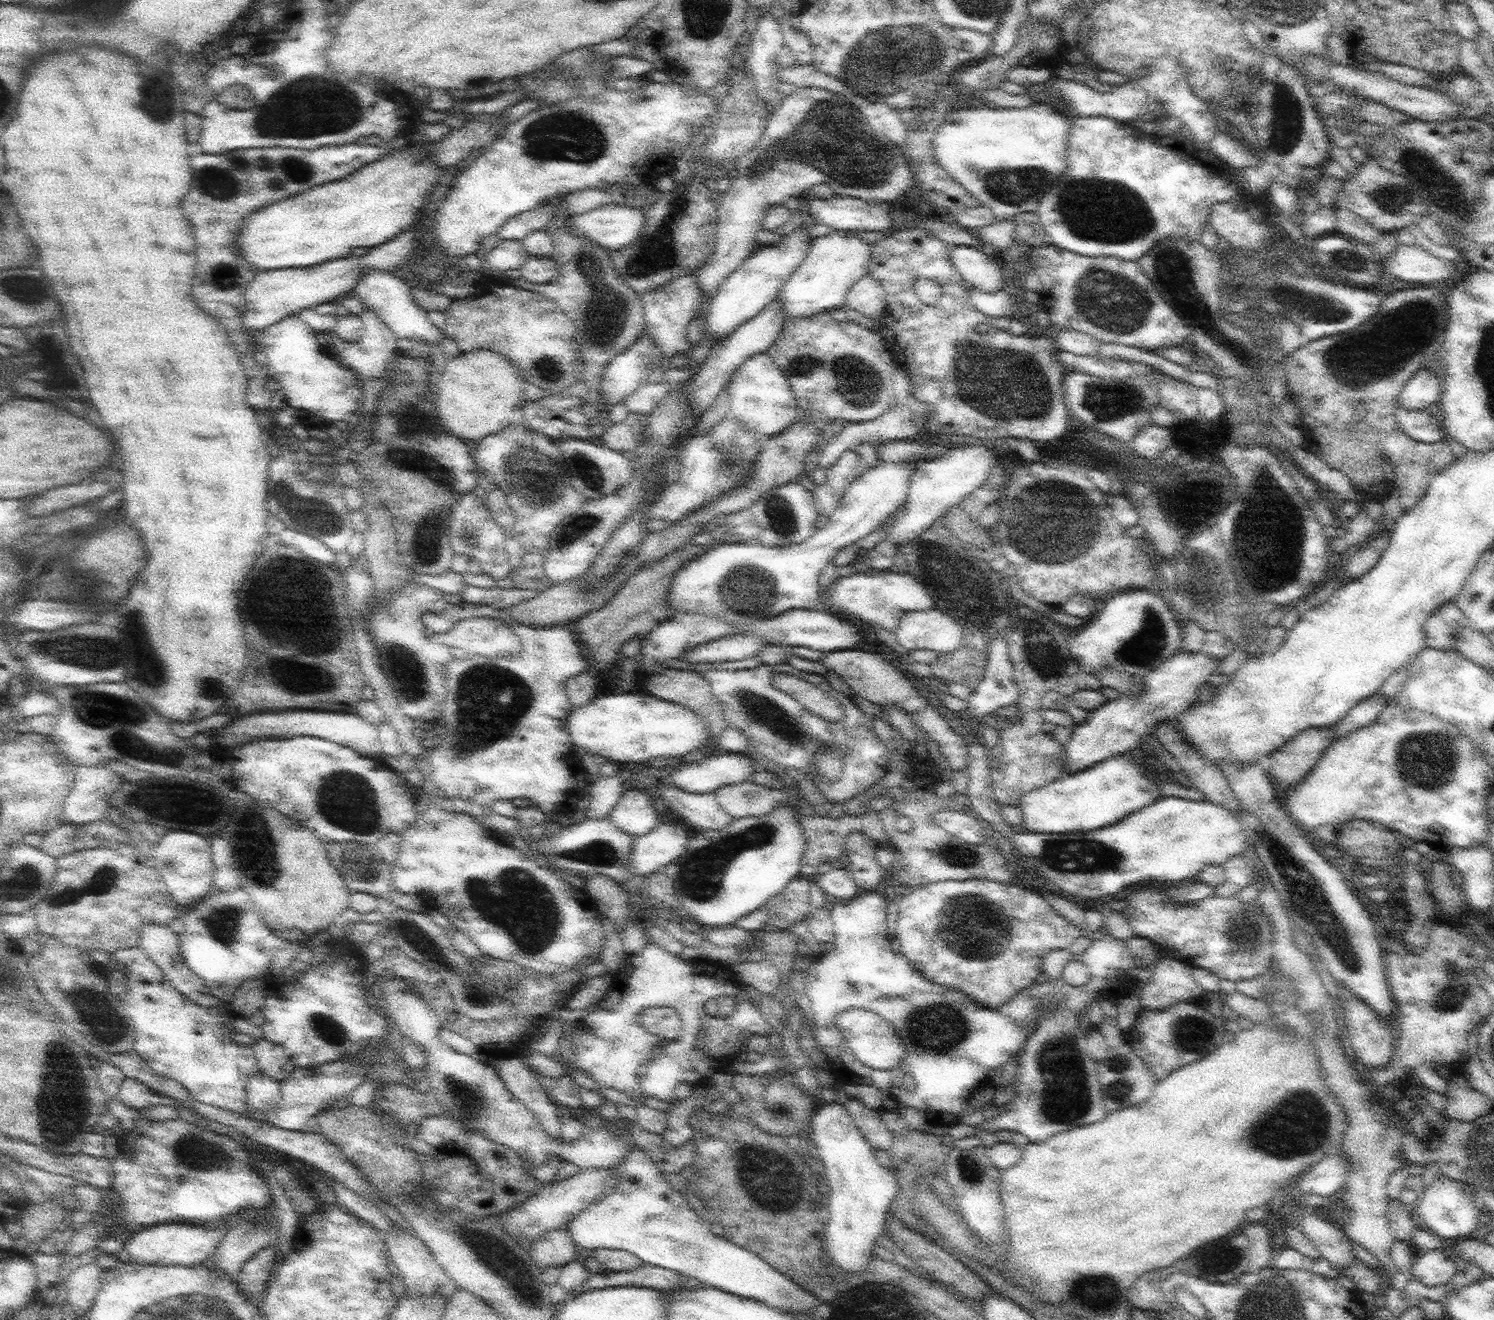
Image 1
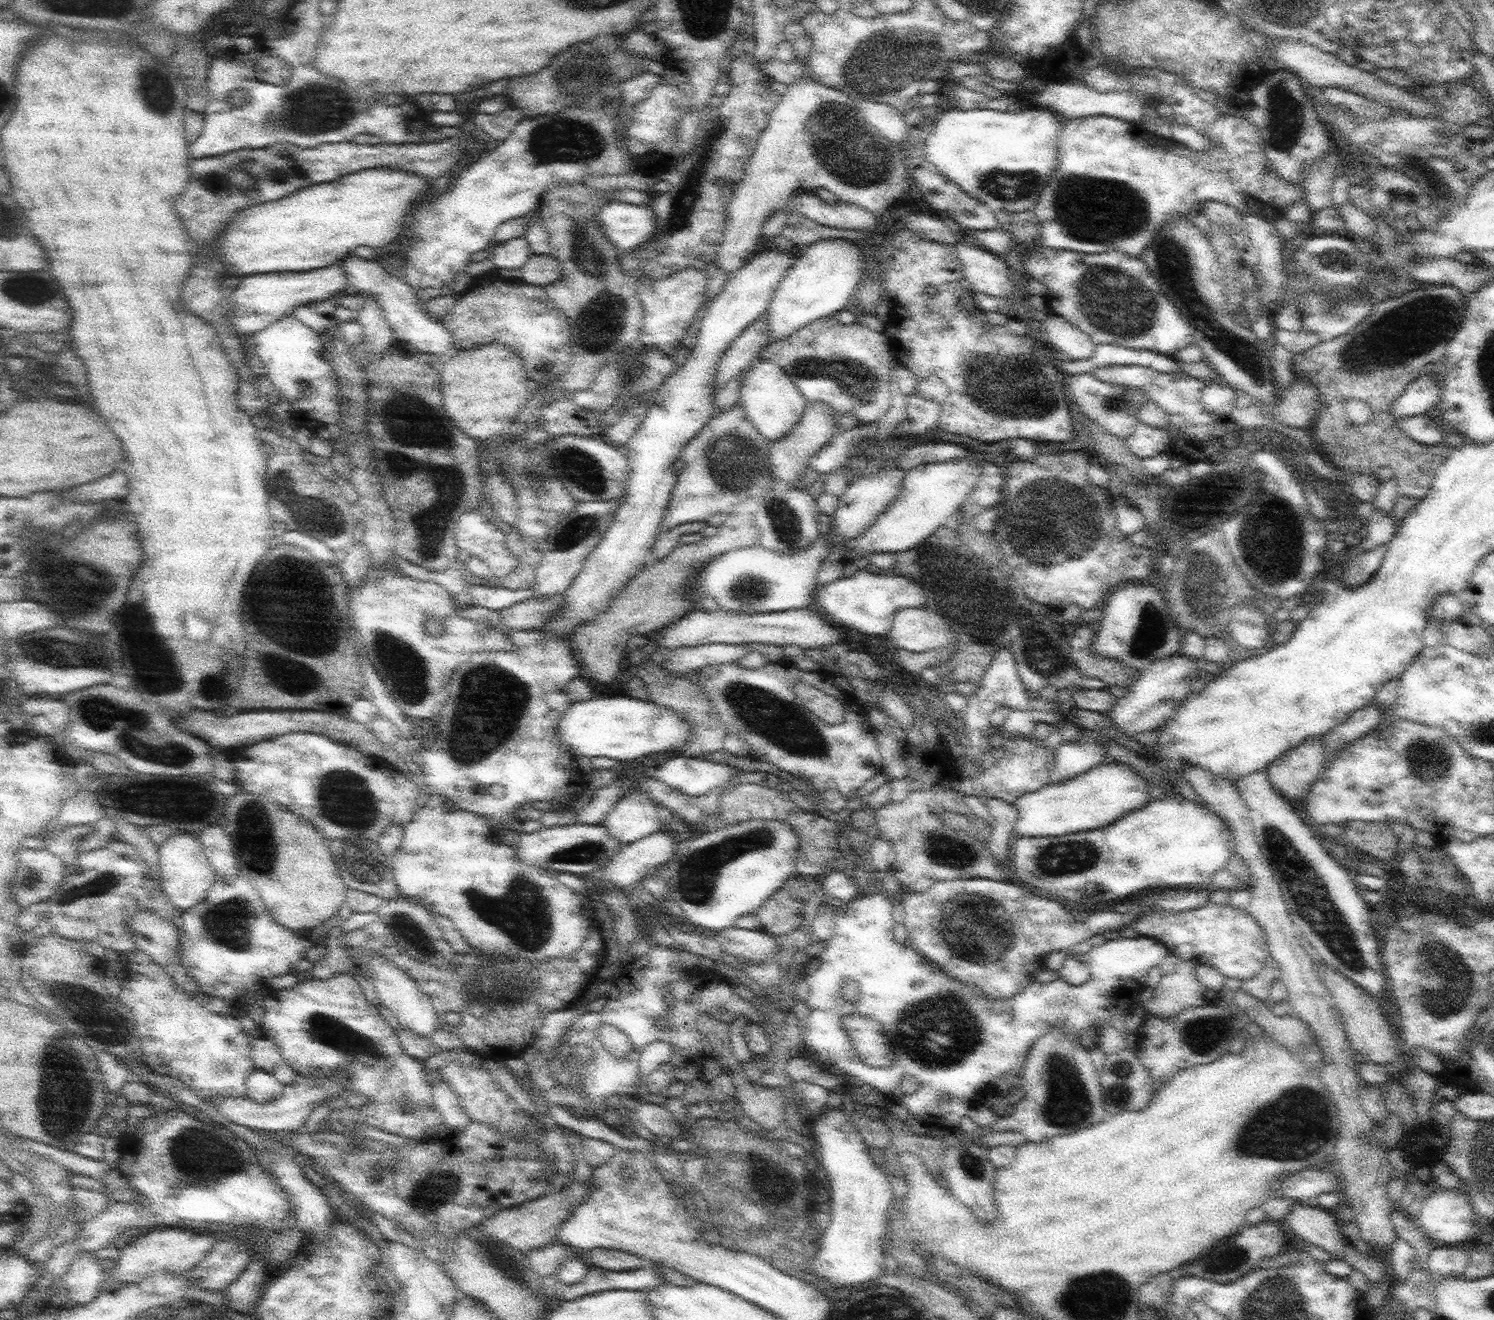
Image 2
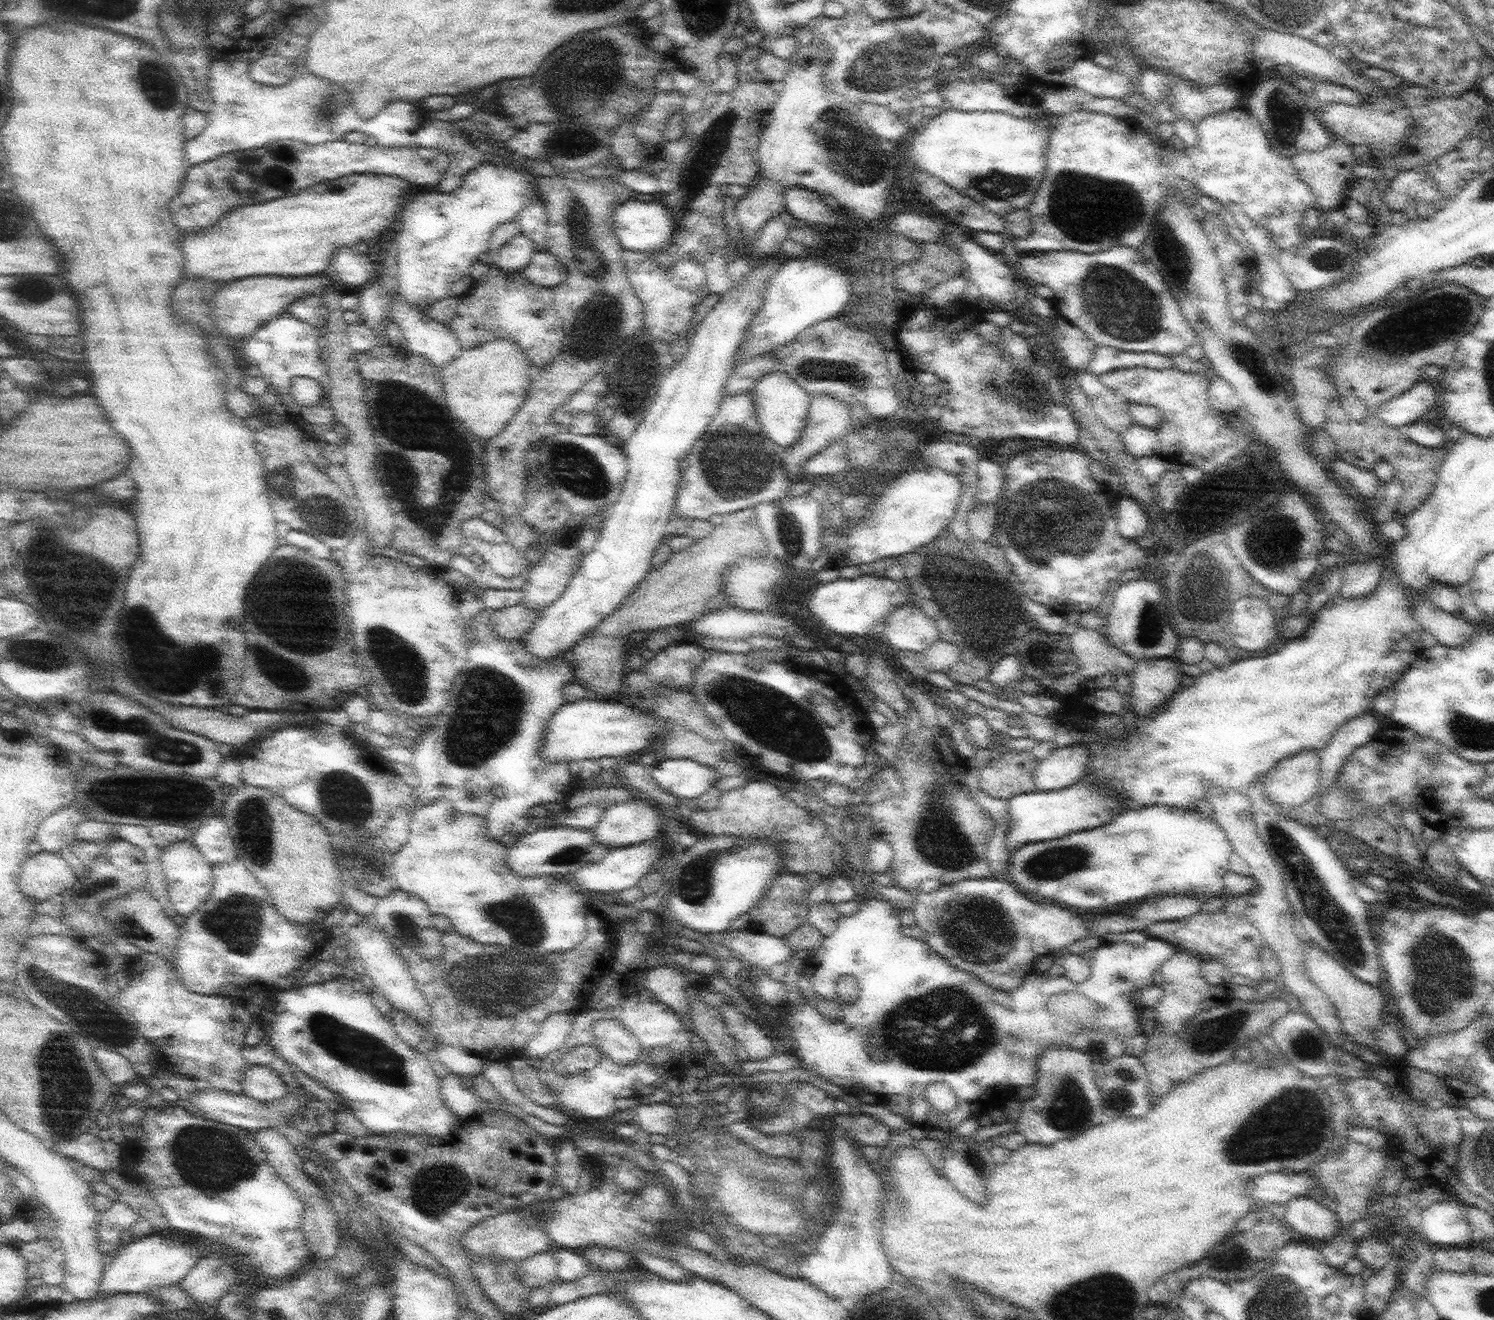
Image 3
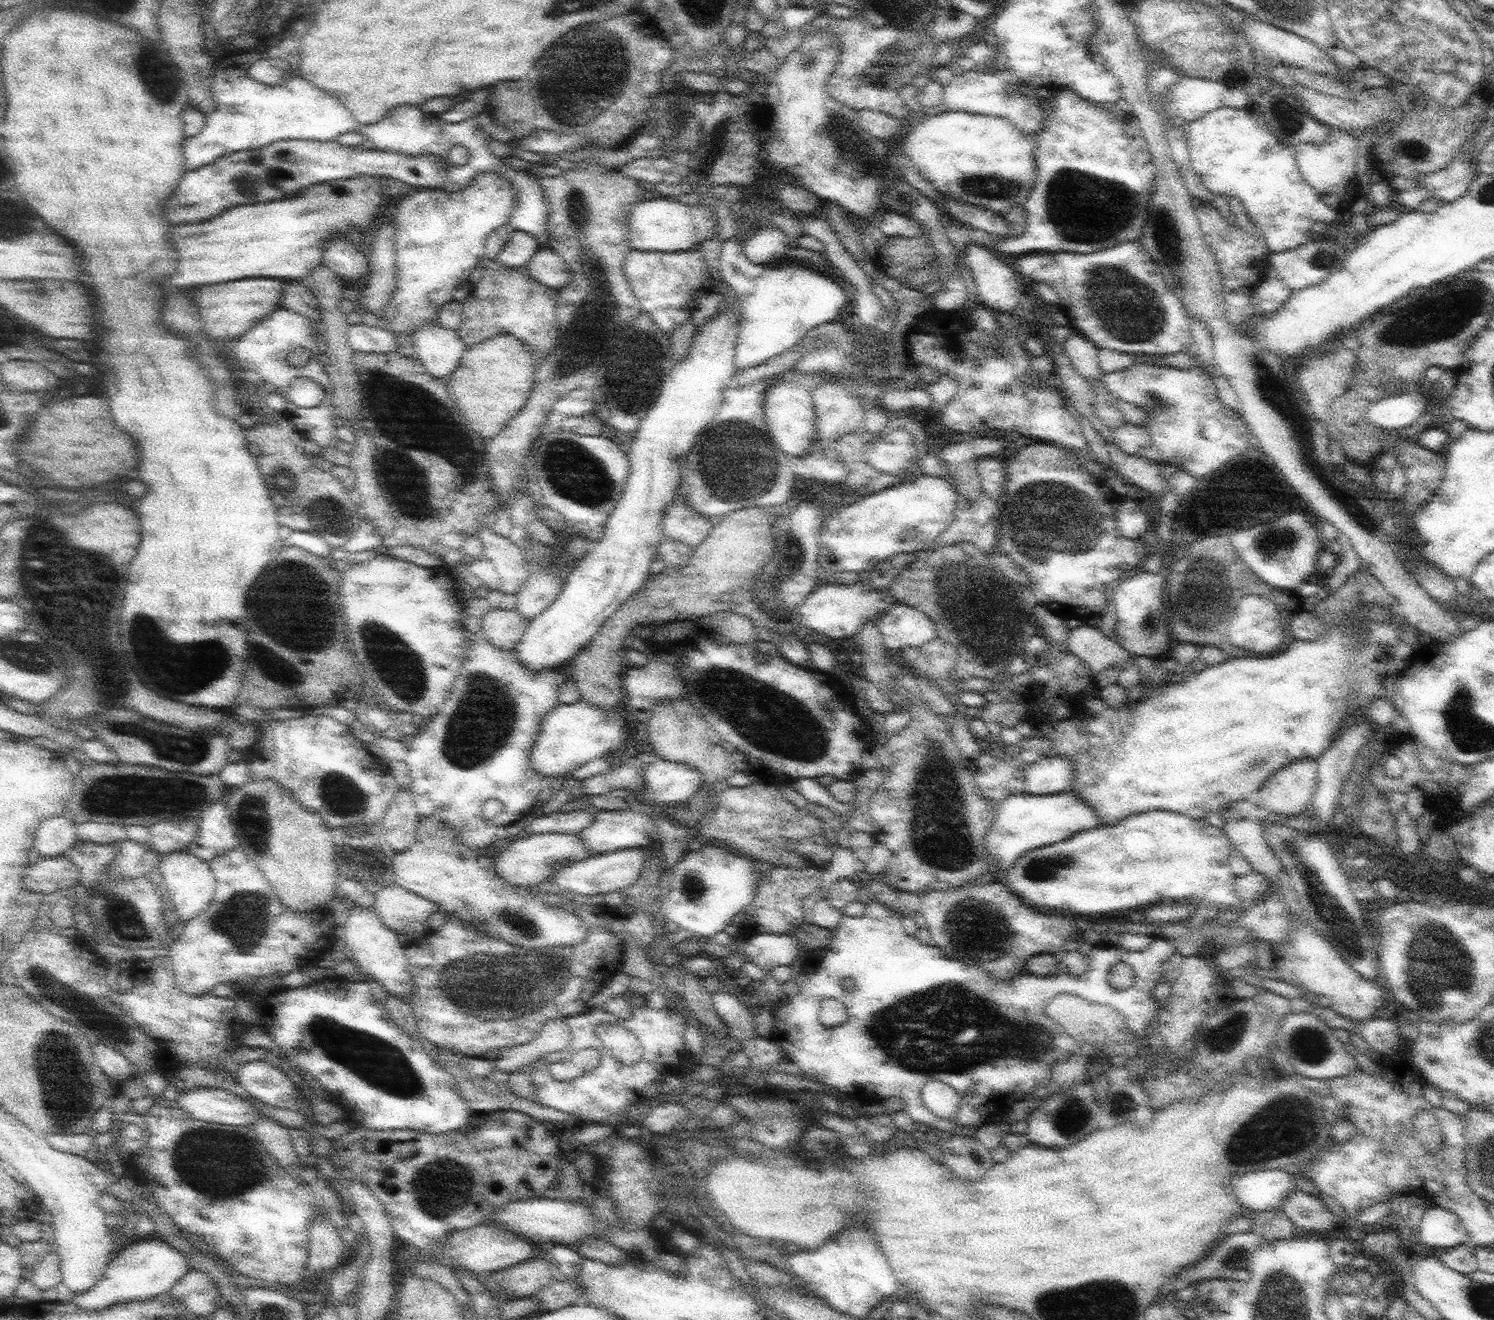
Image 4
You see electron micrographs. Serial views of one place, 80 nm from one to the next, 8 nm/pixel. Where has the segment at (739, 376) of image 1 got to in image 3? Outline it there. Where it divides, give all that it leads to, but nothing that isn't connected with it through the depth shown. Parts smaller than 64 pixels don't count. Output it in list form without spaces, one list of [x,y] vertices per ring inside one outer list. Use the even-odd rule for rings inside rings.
[[[774,370],[762,376],[753,388],[756,417],[764,433],[784,450],[792,448],[806,428],[813,397],[782,370]]]

